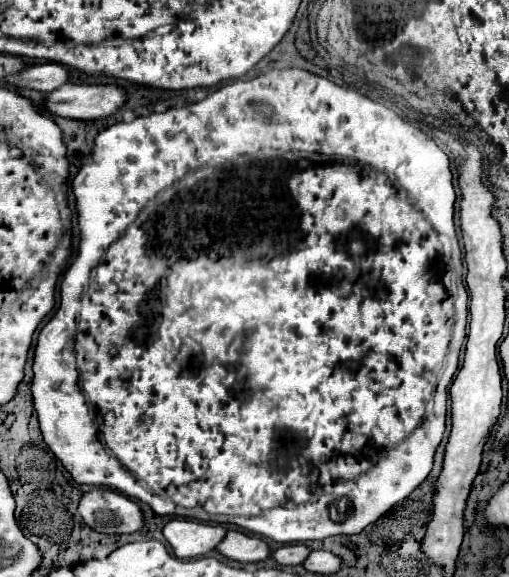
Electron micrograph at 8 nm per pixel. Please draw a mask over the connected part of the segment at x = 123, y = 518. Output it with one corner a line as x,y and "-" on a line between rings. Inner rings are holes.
101,487
81,497
79,515
91,529
105,535
135,533
145,525
145,513
137,501

